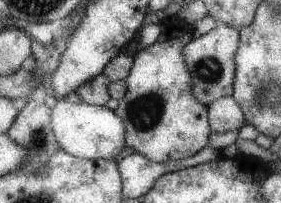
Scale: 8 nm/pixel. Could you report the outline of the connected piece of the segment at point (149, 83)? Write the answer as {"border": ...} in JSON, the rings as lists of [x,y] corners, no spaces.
{"border":[[[170,19],[160,25],[158,39],[148,47],[138,47],[134,63],[124,79],[126,93],[114,113],[124,121],[124,145],[132,147],[156,163],[194,157],[208,145],[210,121],[208,107],[192,95],[190,73],[184,65],[184,47],[194,39],[192,27],[182,19]]]}

